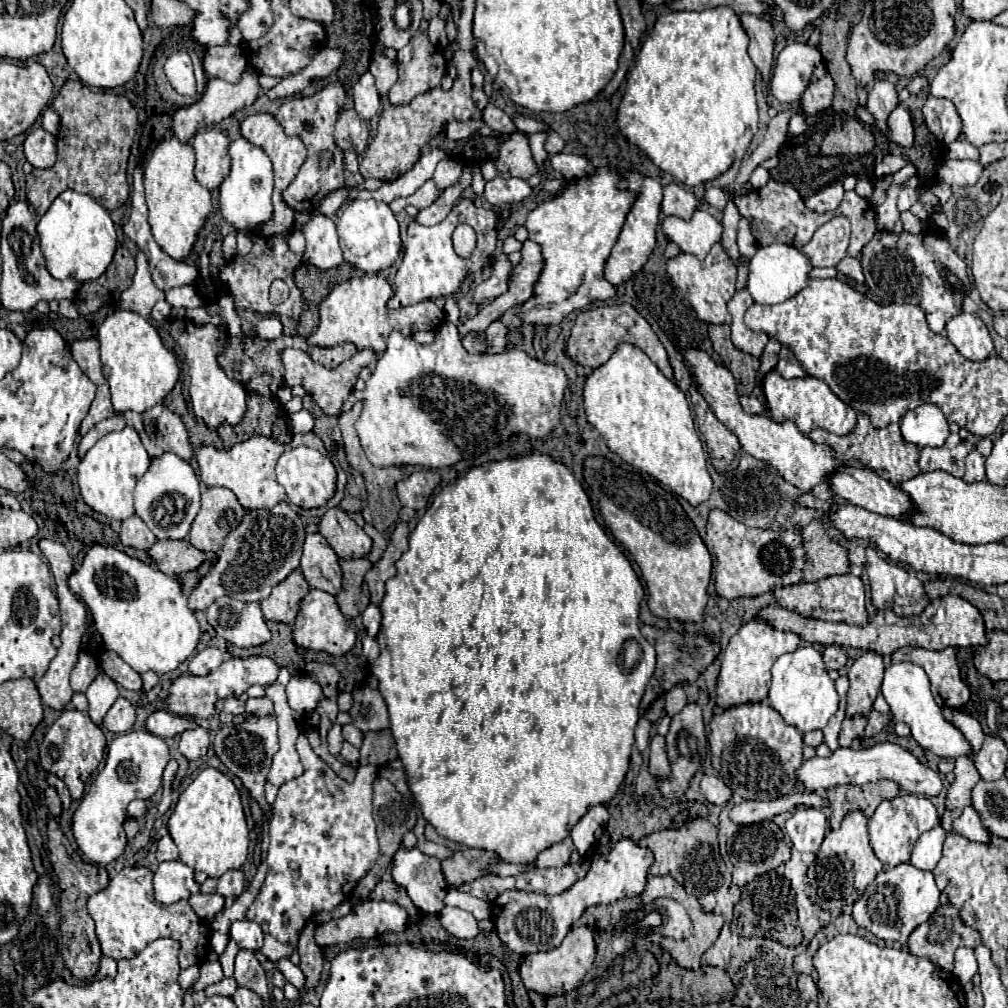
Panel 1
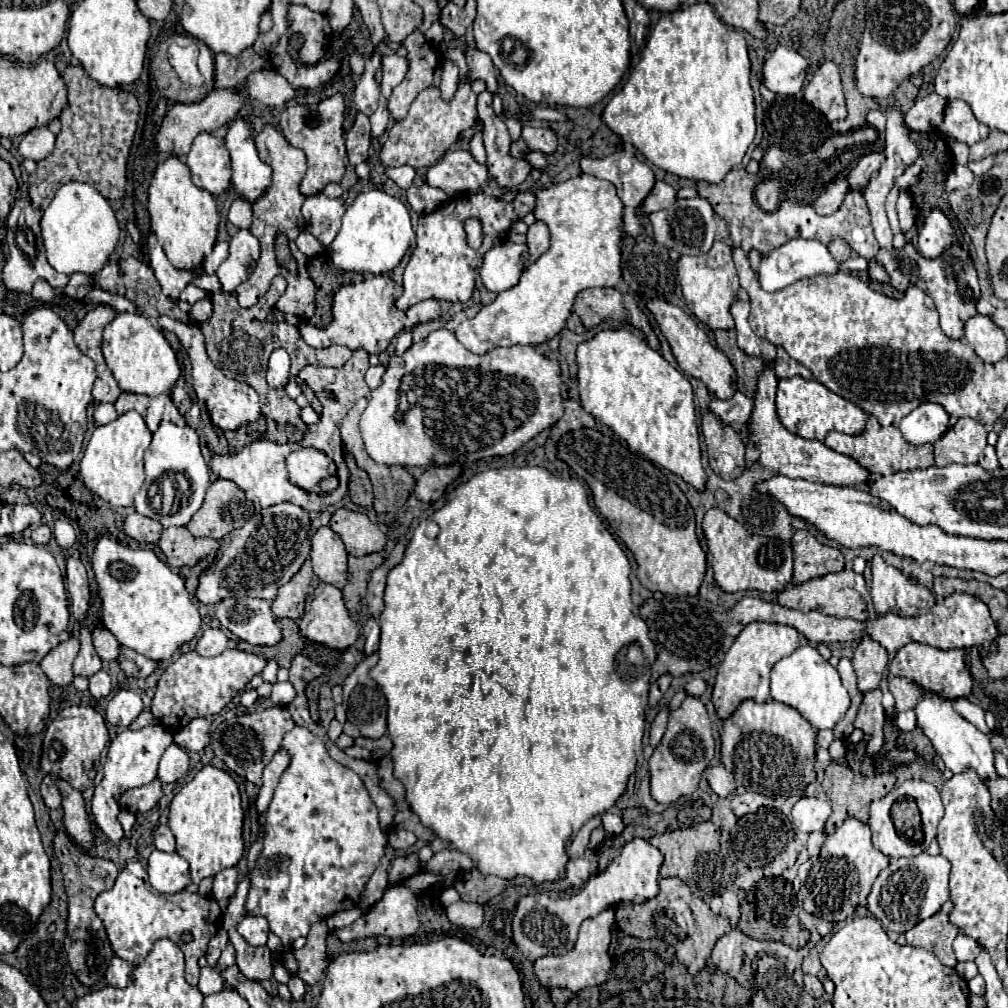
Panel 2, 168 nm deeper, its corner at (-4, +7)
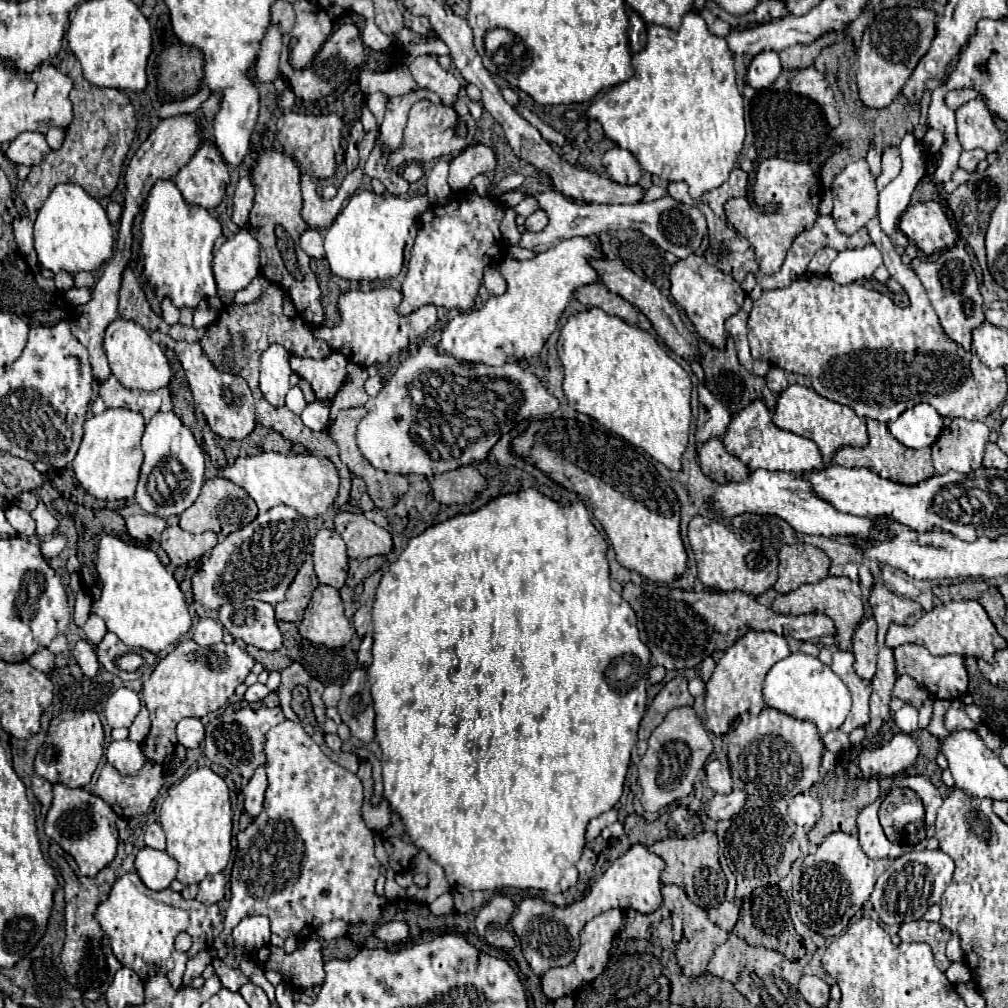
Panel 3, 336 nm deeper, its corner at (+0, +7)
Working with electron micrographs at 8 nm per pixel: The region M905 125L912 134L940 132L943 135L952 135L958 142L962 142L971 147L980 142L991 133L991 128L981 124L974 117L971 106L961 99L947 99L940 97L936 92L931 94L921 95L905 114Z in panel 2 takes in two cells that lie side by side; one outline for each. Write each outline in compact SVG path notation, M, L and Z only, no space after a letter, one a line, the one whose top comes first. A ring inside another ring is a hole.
M936 92L921 95L905 114L905 125L912 134L936 132L943 122L944 110L949 99Z
M949 99L944 110L943 122L938 132L952 135L958 142L971 147L991 133L991 128L981 124L974 117L971 106L961 99Z

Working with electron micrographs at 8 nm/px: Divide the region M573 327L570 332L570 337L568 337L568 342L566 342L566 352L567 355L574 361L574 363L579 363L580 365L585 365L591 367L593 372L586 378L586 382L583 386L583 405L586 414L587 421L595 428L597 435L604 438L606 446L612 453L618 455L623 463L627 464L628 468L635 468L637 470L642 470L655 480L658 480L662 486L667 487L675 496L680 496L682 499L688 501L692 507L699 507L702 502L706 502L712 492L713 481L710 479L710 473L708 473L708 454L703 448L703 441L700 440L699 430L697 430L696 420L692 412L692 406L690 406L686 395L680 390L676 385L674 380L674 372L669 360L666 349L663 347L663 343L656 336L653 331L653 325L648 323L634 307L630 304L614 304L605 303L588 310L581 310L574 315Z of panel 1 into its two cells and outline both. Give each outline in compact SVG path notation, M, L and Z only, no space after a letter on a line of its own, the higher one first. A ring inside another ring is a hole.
M612 302L593 306L593 308L588 310L578 311L574 315L572 323L572 331L567 339L568 342L566 342L566 352L574 363L598 369L612 357L618 345L626 343L644 351L667 379L674 380L674 372L669 356L663 347L663 343L660 342L660 339L654 333L653 325L648 323L632 305L615 305Z
M626 343L618 345L612 357L610 357L607 362L604 362L604 365L598 367L598 369L593 369L593 372L586 378L581 396L584 400L583 405L586 418L588 419L587 421L595 428L594 431L596 431L597 435L604 438L608 449L618 455L620 460L627 464L628 468L642 470L643 473L652 476L652 478L658 480L662 486L667 487L667 489L673 492L675 496L680 496L682 499L688 501L692 507L699 507L702 502L706 502L709 499L713 488L713 481L710 479L710 473L708 473L708 454L703 448L703 441L700 440L692 406L690 406L686 395L676 385L675 380L667 379L644 351L641 351L634 345Z

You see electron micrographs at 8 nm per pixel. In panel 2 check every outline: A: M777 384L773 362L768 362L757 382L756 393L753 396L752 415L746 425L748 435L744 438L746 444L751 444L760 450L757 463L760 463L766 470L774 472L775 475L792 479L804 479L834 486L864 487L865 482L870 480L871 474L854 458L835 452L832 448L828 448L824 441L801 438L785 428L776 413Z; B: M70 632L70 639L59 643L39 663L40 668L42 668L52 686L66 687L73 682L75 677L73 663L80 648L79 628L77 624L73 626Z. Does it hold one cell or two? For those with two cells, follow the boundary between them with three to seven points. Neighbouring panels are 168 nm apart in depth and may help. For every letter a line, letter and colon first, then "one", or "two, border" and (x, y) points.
A: one
B: one

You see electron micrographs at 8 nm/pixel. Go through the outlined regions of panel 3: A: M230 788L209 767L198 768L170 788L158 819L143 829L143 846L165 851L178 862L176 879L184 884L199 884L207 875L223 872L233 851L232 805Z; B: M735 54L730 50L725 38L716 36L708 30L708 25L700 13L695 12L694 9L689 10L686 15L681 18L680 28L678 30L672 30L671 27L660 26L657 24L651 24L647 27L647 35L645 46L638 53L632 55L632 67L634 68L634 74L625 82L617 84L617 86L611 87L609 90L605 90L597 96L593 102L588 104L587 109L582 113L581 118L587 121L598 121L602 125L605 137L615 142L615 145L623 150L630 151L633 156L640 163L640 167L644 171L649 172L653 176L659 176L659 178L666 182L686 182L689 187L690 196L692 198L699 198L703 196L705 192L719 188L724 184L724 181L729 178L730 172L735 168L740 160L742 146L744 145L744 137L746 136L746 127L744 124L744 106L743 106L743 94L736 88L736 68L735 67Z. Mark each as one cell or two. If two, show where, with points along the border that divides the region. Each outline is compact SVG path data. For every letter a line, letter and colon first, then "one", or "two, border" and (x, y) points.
A: two, border (157, 819), (164, 832), (165, 850)
B: one

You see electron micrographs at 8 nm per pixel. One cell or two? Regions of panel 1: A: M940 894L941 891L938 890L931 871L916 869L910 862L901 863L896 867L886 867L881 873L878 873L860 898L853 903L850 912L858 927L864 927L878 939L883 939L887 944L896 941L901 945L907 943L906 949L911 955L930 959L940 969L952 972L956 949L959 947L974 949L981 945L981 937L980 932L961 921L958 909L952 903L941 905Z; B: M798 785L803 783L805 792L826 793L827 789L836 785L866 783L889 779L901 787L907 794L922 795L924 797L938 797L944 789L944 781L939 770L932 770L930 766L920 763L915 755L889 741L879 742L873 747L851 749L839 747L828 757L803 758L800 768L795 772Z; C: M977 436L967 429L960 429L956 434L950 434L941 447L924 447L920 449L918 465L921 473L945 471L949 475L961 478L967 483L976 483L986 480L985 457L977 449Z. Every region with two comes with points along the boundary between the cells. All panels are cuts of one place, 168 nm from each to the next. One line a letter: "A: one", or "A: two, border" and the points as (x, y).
A: two, border (940, 904), (908, 936), (907, 942)
B: one
C: two, border (974, 449), (965, 457), (964, 474), (960, 477)

